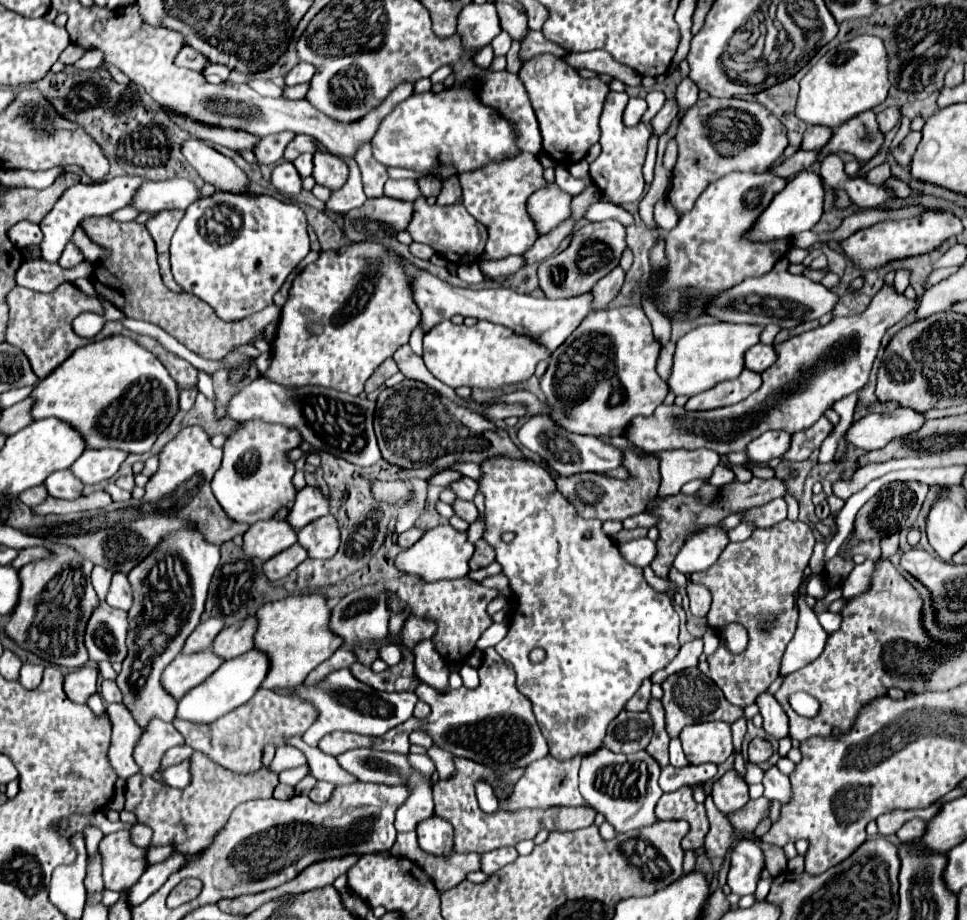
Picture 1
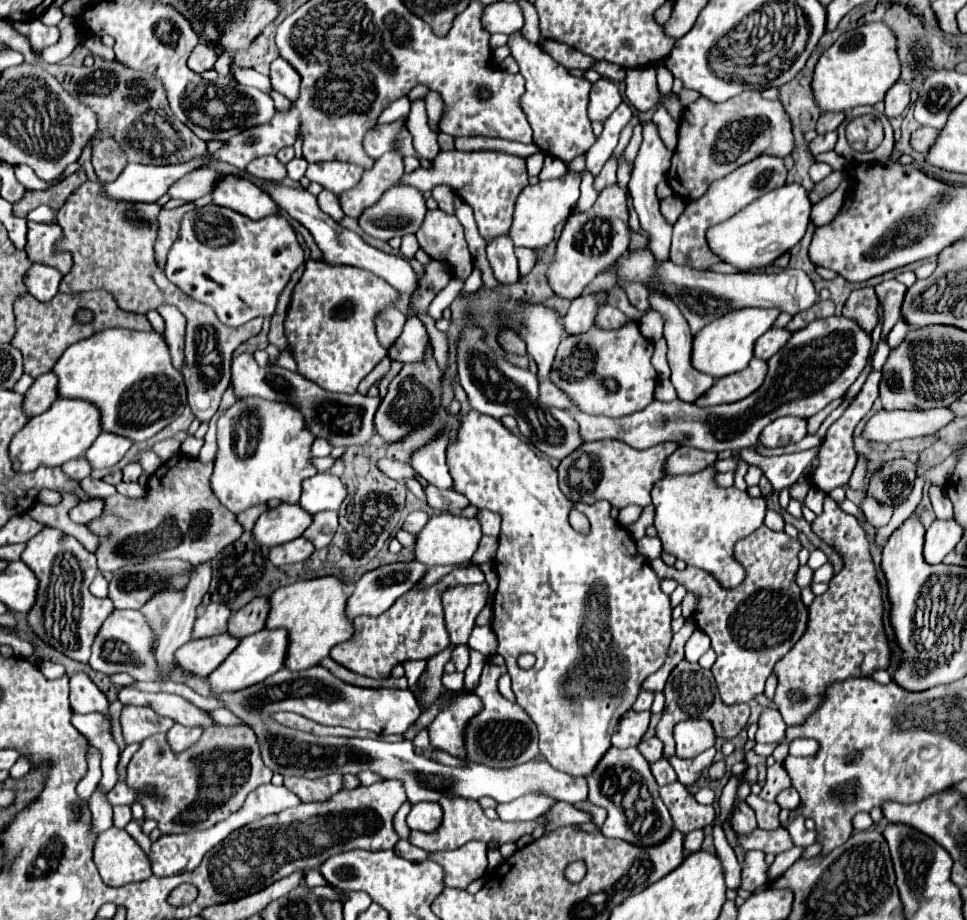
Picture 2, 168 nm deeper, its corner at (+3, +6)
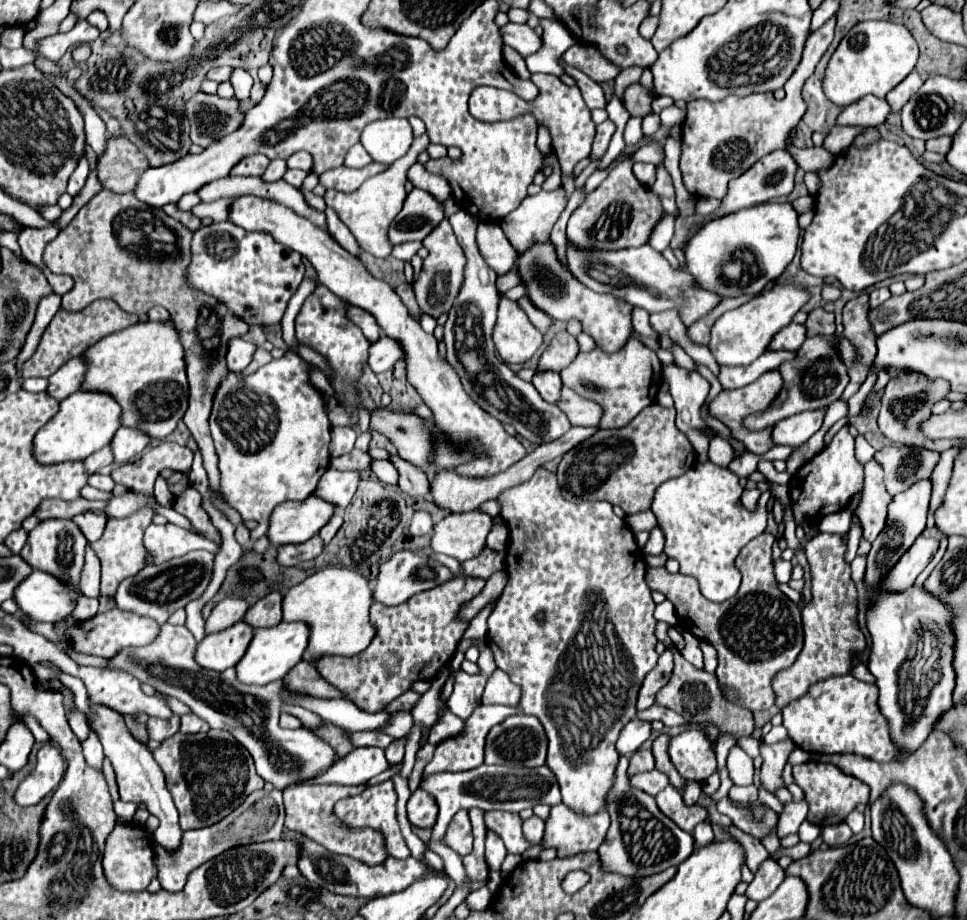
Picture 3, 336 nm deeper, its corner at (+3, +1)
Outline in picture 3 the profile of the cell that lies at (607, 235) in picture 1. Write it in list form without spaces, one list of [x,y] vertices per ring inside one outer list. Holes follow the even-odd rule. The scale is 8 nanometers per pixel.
[[[631,161],[619,163],[609,177],[587,195],[585,203],[577,207],[567,223],[567,239],[575,247],[599,249],[599,251],[617,251],[617,247],[639,247],[643,243],[609,243],[609,241],[645,241],[653,225],[661,219],[663,207],[657,195],[643,187],[631,173]]]

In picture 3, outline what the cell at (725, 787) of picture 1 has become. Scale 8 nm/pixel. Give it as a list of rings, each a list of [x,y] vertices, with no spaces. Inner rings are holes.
[[[729,825],[727,831],[729,831],[729,835],[731,835],[735,841],[741,843],[741,847],[743,847],[743,851],[745,851],[745,863],[747,863],[747,867],[755,873],[757,867],[759,867],[759,863],[769,857],[767,849],[761,845],[759,839],[755,839],[755,837],[751,837],[751,835],[745,835],[745,831],[739,831],[739,827],[731,827],[731,825]]]

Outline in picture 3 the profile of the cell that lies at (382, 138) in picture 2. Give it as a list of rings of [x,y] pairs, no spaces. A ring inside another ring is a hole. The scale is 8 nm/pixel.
[[[361,143],[353,145],[353,147],[349,149],[347,157],[345,157],[345,165],[347,165],[347,167],[365,167],[365,165],[369,165],[371,161],[373,161],[371,155],[365,151],[365,147],[363,147]]]

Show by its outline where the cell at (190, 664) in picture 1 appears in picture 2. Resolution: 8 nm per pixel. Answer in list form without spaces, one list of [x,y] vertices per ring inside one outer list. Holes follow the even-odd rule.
[[[229,634],[189,640],[175,652],[175,660],[191,674],[207,676],[223,664],[223,660],[239,646],[239,638]]]

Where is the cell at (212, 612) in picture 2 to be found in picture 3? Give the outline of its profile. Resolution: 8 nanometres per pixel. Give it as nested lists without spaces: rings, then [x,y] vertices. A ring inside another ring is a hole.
[[[223,599],[221,603],[217,603],[213,607],[211,615],[207,617],[205,633],[219,633],[227,627],[233,627],[235,623],[239,623],[243,619],[247,609],[249,609],[249,605],[243,599]]]

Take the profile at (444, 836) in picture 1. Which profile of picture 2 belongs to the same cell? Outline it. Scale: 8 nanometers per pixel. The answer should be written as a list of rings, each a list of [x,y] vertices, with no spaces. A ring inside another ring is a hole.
[[[417,802],[411,806],[411,812],[407,814],[407,824],[411,830],[433,832],[439,828],[441,818],[443,812],[437,802]]]

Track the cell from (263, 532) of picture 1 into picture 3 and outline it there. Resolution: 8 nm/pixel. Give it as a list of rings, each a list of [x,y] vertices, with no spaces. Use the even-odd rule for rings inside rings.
[[[315,495],[299,503],[281,503],[271,513],[267,531],[269,541],[279,547],[287,543],[303,543],[317,535],[317,531],[333,517],[335,507]]]

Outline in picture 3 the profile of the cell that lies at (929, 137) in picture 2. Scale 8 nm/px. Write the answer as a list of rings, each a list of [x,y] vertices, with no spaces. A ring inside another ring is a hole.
[[[935,137],[935,139],[929,139],[929,141],[925,141],[925,147],[927,147],[927,151],[945,155],[949,151],[949,147],[951,147],[951,137]]]

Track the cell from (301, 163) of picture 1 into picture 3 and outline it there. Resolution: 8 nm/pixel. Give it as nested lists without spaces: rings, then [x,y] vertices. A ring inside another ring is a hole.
[[[287,169],[287,173],[283,175],[283,179],[289,183],[289,185],[293,185],[293,187],[301,187],[301,183],[303,183],[303,179],[307,177],[307,171],[301,171],[301,169]]]

